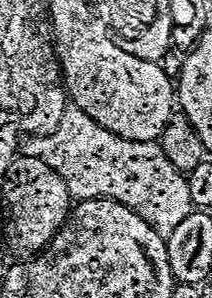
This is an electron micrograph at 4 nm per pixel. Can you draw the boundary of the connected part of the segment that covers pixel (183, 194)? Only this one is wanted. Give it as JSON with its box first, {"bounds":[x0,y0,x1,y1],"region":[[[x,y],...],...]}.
{"bounds":[23,106,195,238],"region":[[[76,106],[66,107],[63,122],[50,136],[40,136],[36,143],[27,140],[23,144],[24,155],[34,156],[42,159],[51,166],[60,178],[67,184],[72,199],[80,202],[82,200],[114,200],[123,206],[127,206],[143,222],[147,222],[157,231],[160,236],[168,238],[179,230],[179,225],[187,222],[189,215],[195,210],[191,202],[191,186],[189,177],[180,172],[171,164],[171,158],[162,150],[157,142],[131,142],[127,138],[119,138],[111,134],[95,118],[91,118],[85,111]]]}

